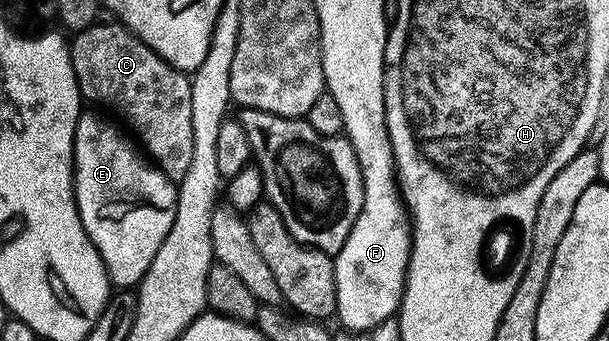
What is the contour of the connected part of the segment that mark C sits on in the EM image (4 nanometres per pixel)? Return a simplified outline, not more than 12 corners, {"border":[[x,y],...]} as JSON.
{"border":[[127,27],[71,36],[80,94],[121,115],[179,181],[191,78]]}

